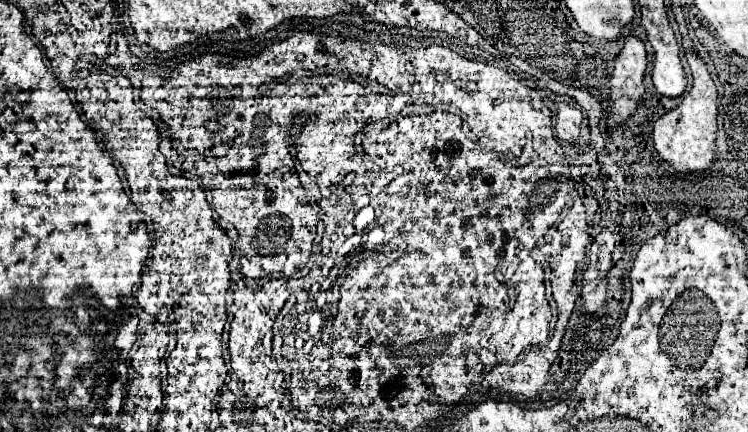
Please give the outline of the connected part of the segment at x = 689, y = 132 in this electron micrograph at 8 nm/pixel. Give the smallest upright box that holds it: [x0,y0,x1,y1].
[652,53,718,173]

